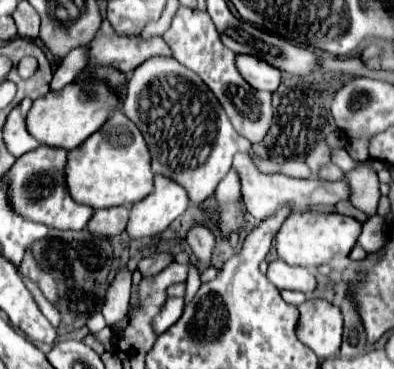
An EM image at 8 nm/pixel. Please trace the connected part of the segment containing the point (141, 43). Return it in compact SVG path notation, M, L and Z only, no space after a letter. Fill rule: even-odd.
M108 20L102 22L102 26L98 28L96 36L90 42L88 48L88 64L90 66L114 66L116 70L130 74L136 66L140 66L144 60L148 60L152 54L170 54L168 44L164 42L162 36L152 36L152 38L140 38L140 36L118 36L114 32L114 28L110 26Z

